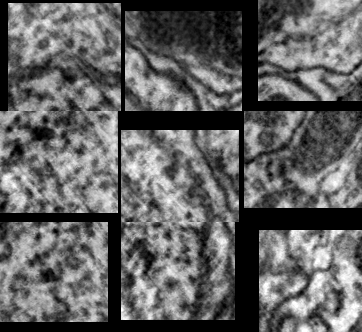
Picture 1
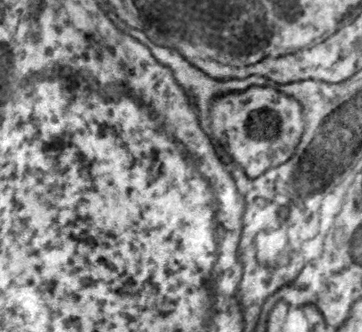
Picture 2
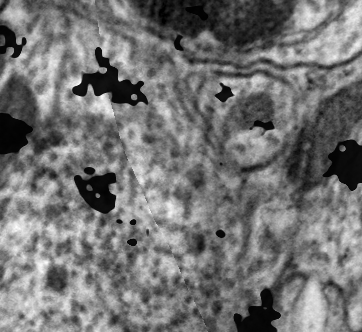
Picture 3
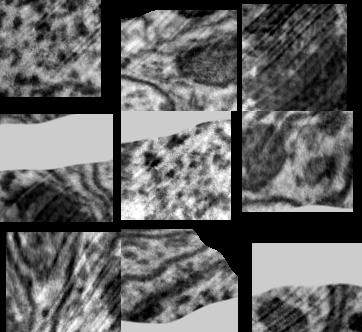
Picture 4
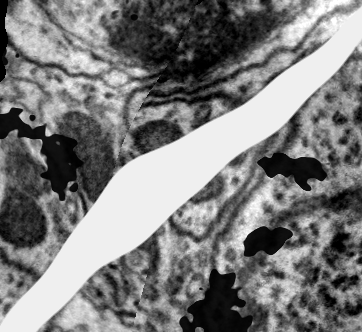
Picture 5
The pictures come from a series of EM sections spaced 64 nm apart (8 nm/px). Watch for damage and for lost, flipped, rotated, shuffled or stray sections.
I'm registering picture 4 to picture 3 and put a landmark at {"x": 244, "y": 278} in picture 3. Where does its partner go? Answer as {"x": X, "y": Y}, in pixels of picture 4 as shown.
{"x": 148, "y": 261}

